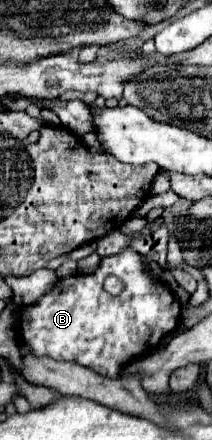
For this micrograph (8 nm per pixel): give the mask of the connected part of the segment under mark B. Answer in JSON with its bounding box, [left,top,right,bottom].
[19,248,181,378]

